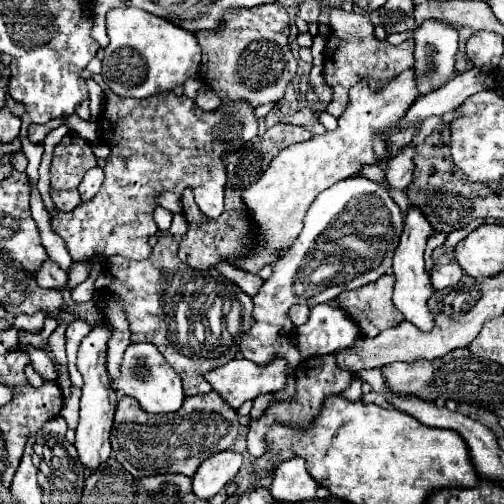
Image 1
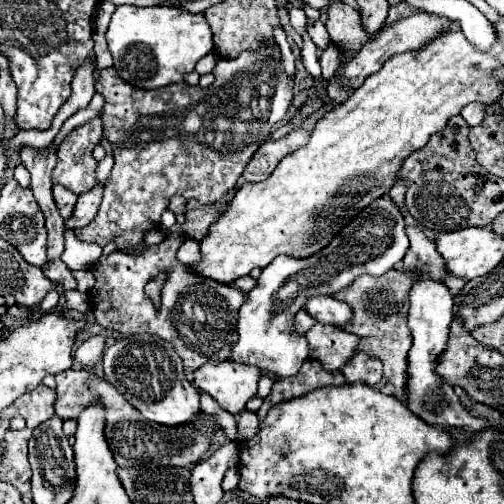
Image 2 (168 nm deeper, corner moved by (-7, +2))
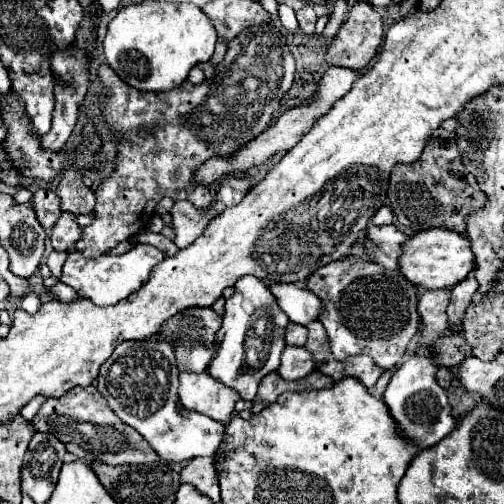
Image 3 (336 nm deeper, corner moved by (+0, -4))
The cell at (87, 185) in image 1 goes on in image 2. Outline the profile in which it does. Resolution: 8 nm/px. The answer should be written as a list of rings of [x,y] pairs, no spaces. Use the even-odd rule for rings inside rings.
[[[97,184],[91,192],[79,196],[75,210],[73,210],[73,216],[65,222],[65,228],[75,230],[75,228],[83,228],[83,226],[91,224],[97,216],[97,210],[101,204],[101,194],[103,194],[103,186]]]

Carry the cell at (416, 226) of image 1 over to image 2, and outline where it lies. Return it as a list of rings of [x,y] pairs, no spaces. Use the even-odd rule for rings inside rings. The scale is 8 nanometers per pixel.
[[[421,278],[411,288],[411,310],[409,310],[409,328],[413,332],[413,346],[407,354],[407,382],[405,382],[405,404],[407,408],[419,416],[423,422],[431,426],[445,428],[467,428],[471,432],[483,430],[487,424],[481,418],[471,416],[451,384],[445,384],[437,372],[437,360],[447,348],[449,340],[449,324],[453,320],[453,298],[445,284],[439,284],[429,278]]]

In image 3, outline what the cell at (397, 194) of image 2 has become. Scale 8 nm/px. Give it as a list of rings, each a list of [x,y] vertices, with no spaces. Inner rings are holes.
[[[382,206],[382,208],[380,208],[376,214],[374,214],[372,222],[374,222],[376,226],[392,224],[392,222],[394,222],[394,216],[392,216],[392,208],[390,208],[390,206]]]

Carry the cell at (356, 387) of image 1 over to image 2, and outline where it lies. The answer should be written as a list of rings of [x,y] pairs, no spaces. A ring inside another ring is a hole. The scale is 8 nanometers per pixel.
[[[357,352],[355,356],[351,356],[349,362],[341,368],[341,372],[349,382],[361,380],[361,382],[367,382],[369,386],[379,384],[381,376],[383,376],[381,360],[365,354],[365,352]]]

